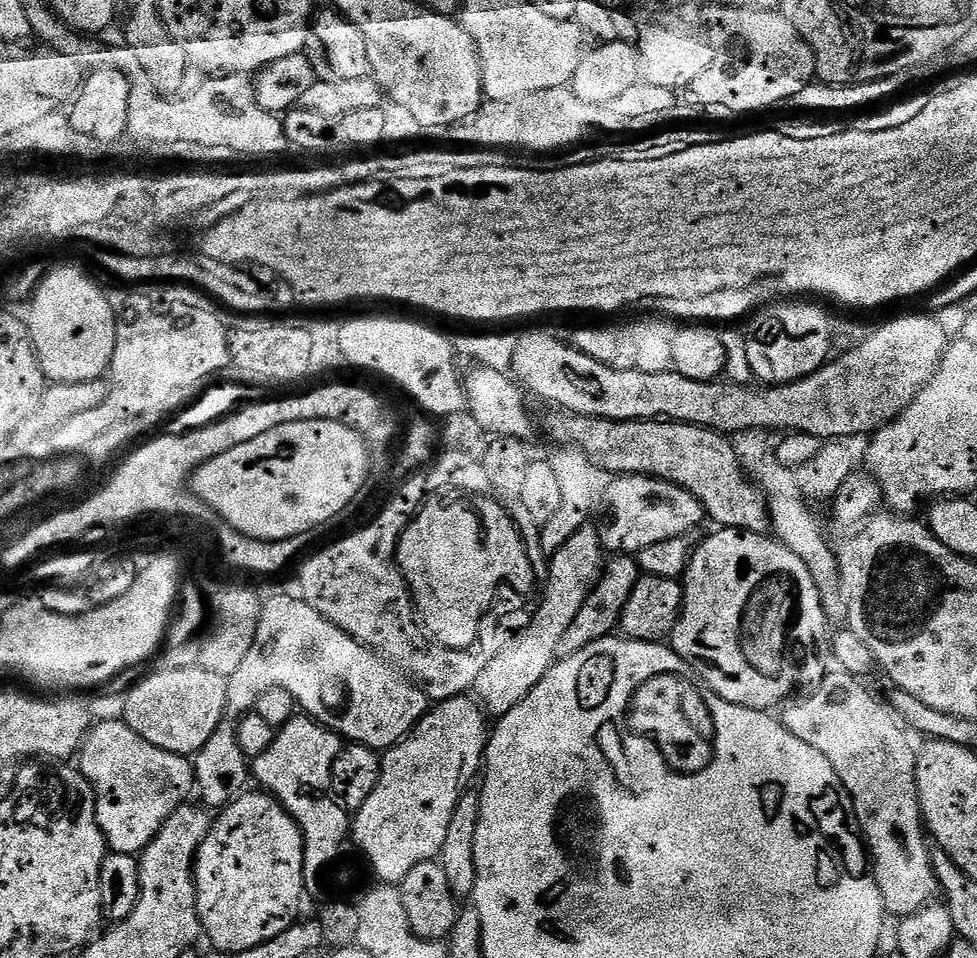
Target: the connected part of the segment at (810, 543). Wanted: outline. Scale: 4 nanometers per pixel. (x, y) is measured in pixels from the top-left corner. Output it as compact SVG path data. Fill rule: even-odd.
M771 498L770 528L775 539L794 554L798 554L798 558L802 558L802 562L806 562L806 566L810 570L810 578L814 578L814 586L818 586L820 601L829 621L844 622L848 619L848 603L844 597L840 563L836 557L837 549L828 545L828 540L824 537L823 526L816 521L815 514L808 508L811 507L805 502L795 503L792 499Z

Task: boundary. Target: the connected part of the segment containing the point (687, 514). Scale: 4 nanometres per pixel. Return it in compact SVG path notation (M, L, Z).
M620 474L598 500L600 547L608 554L639 554L654 542L688 536L700 523L705 523L703 504L685 488L652 476Z

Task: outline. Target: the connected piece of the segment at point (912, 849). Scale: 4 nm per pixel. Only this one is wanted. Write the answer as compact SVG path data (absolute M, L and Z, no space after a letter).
M829 671L822 683L816 685L811 694L805 695L808 697L801 704L789 703L783 709L782 723L786 730L790 730L790 734L794 734L794 738L802 738L802 742L814 746L823 754L826 762L834 766L834 774L838 774L842 786L852 795L852 808L860 823L866 847L872 855L870 871L878 882L885 913L892 915L893 912L896 918L903 918L933 903L938 896L930 844L922 827L920 795L916 789L917 753L914 748L912 752L909 733L902 727L892 708L884 700L875 700L860 684L863 683L849 672Z

